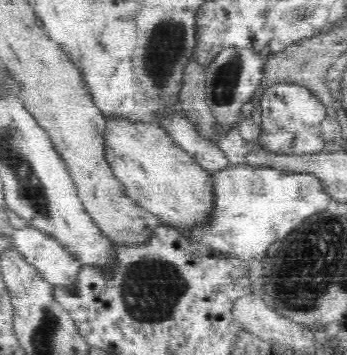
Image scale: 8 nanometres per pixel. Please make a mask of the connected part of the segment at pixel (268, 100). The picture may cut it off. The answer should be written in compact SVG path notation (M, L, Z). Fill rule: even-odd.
M278 83L263 91L258 97L262 115L260 146L276 153L315 154L324 150L320 120L326 114L325 104L314 91L298 83Z

